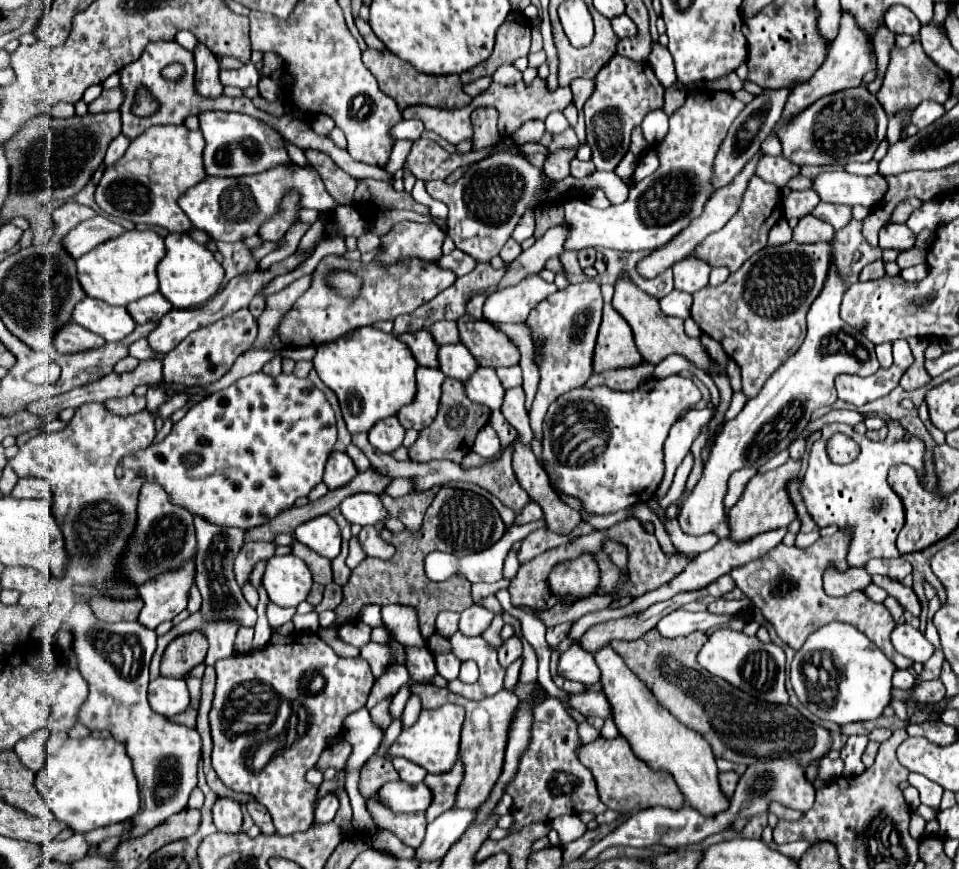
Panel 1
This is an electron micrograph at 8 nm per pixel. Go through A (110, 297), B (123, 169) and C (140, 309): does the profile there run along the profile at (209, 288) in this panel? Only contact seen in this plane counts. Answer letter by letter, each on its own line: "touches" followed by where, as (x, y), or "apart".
A: touches (158, 263)
B: touches (178, 232)
C: touches (165, 298)

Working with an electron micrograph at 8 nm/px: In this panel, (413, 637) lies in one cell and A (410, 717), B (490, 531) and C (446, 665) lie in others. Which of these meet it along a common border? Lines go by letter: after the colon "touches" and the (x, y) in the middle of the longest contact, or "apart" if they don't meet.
A: apart
B: touches (413, 609)
C: apart

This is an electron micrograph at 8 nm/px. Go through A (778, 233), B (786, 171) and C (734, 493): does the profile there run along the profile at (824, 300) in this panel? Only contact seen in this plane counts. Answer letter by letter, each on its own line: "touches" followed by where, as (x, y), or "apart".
A: apart
B: apart
C: touches (728, 481)

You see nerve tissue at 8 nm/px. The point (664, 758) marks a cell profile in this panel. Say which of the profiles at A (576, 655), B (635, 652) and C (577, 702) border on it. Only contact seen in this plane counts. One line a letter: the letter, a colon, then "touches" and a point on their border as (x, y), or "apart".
A: touches (597, 667)
B: touches (660, 703)
C: touches (608, 702)

